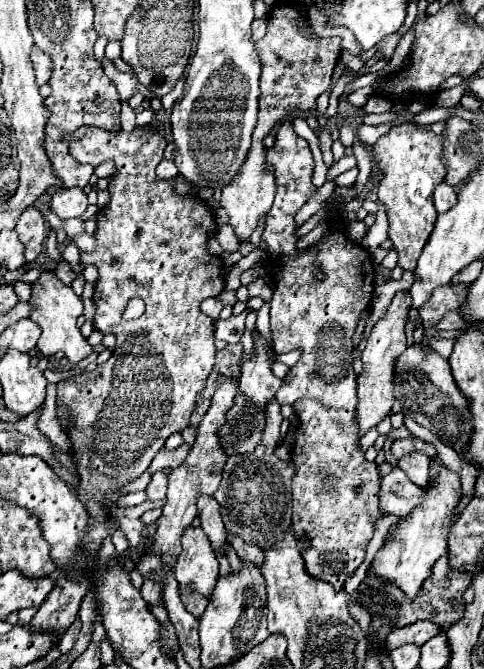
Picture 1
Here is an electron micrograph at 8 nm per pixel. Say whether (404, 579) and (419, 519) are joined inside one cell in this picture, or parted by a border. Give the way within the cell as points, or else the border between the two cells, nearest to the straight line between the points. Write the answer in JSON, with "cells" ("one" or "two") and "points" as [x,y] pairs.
{"cells":"one","points":[[409,565]]}

